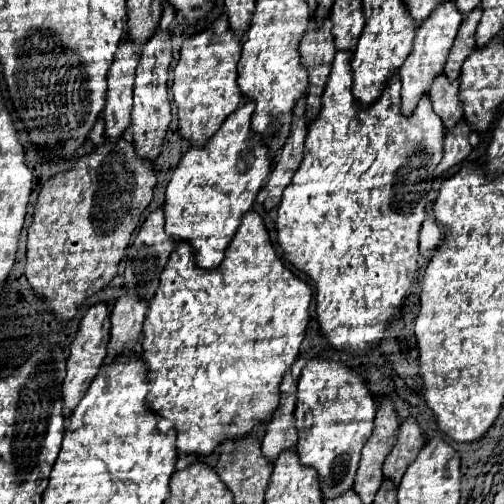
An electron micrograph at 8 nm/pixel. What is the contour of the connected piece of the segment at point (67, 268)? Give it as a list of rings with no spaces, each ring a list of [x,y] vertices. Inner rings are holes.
[[[124,135],[118,137],[116,143],[104,139],[104,143],[92,153],[78,157],[74,167],[50,177],[44,183],[34,205],[34,221],[28,227],[26,279],[36,295],[50,301],[50,311],[54,311],[62,321],[72,319],[86,297],[94,295],[112,281],[124,251],[130,245],[130,237],[140,223],[140,215],[152,201],[154,185],[156,175],[152,161],[138,157],[134,141],[128,141]]]

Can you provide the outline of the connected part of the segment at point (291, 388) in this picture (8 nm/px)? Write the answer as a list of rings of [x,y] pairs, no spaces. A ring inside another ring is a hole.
[[[288,371],[284,375],[284,381],[280,385],[282,391],[282,399],[280,399],[280,407],[278,413],[272,415],[272,419],[268,421],[266,427],[266,435],[262,439],[262,453],[274,461],[280,451],[294,447],[296,439],[298,439],[298,431],[296,431],[296,419],[294,419],[294,407],[296,407],[296,385],[298,381],[292,377],[292,373]]]

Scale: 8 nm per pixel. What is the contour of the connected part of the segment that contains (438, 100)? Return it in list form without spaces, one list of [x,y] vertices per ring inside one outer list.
[[[444,73],[434,79],[430,87],[432,107],[442,117],[444,125],[450,129],[456,125],[456,121],[464,115],[462,101],[460,101],[460,81],[450,81]]]

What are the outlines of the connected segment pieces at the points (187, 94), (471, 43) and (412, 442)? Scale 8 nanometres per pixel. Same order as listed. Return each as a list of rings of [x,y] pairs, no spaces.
[[[222,13],[208,29],[188,35],[180,49],[178,65],[174,67],[172,95],[178,107],[180,133],[190,143],[206,143],[208,137],[222,125],[222,121],[238,107],[242,93],[236,83],[236,63],[240,59],[242,41],[228,23],[228,15]]]
[[[476,7],[474,11],[470,11],[470,15],[466,15],[466,19],[462,21],[462,25],[458,29],[458,35],[454,39],[454,45],[450,49],[450,55],[448,55],[448,61],[446,61],[446,67],[444,67],[444,73],[450,79],[458,79],[460,77],[460,67],[462,67],[464,59],[476,47],[474,31],[476,31],[476,25],[480,21],[480,15],[482,15],[482,9]]]
[[[414,417],[404,419],[398,429],[398,441],[384,461],[384,477],[392,479],[398,485],[406,467],[414,461],[422,445],[424,445],[424,437],[416,419]]]

